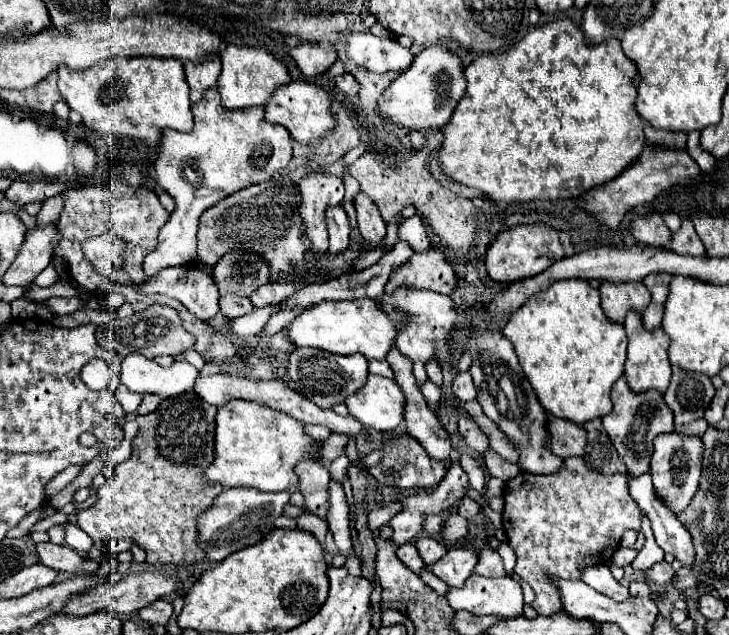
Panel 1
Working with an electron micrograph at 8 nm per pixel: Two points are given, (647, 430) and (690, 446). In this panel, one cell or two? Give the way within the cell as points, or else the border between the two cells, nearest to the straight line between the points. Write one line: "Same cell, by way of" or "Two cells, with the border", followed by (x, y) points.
Two cells, with the border (649, 472), (650, 461), (653, 455), (654, 439), (659, 434), (671, 433), (675, 430)

